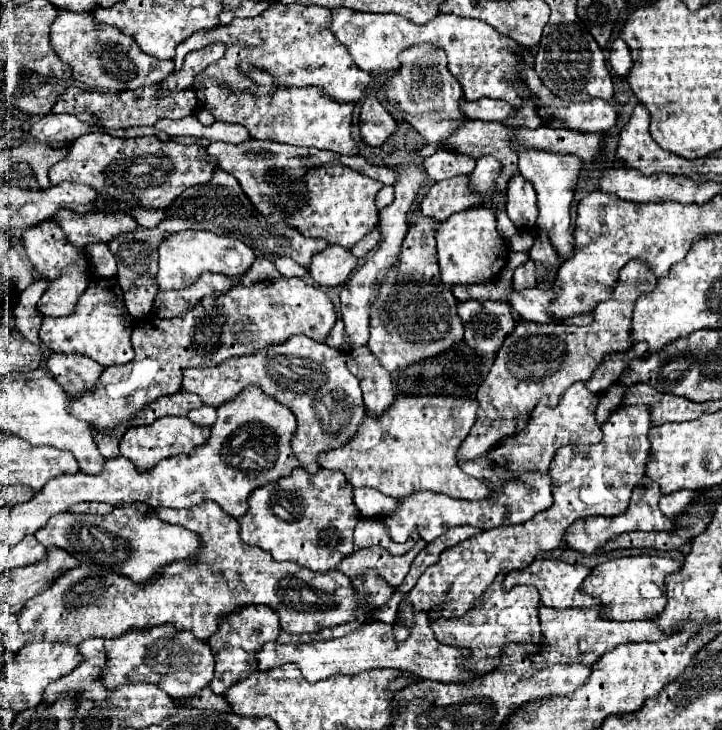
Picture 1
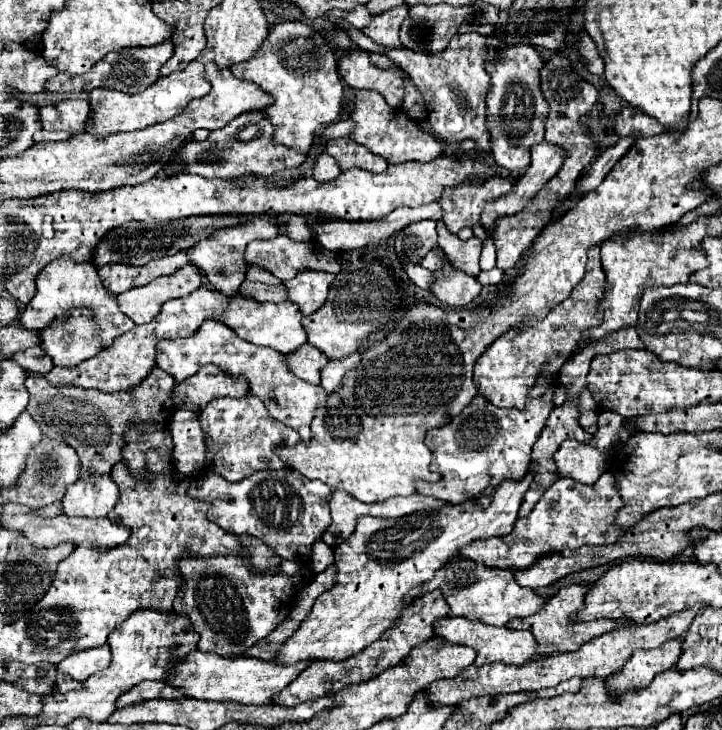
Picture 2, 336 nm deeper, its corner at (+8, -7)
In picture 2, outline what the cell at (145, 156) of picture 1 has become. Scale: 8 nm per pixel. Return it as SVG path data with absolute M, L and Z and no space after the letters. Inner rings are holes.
M245 112L231 120L225 128L213 130L205 142L187 142L181 148L185 160L185 172L199 174L203 178L239 178L239 176L273 176L285 168L295 168L307 160L305 152L291 152L273 142L273 128L263 112Z

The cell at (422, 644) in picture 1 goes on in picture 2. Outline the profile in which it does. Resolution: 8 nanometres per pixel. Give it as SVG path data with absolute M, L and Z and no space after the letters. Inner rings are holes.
M191 652L179 668L175 668L175 680L171 680L171 688L179 688L189 698L199 700L233 700L239 704L271 704L273 696L277 696L285 686L289 686L303 670L305 662L297 662L293 666L273 664L259 658L223 658L211 656L205 652Z

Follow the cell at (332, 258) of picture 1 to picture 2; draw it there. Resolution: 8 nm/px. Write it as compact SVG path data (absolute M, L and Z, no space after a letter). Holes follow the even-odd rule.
M301 270L293 280L285 280L283 284L287 284L287 300L297 304L303 316L309 316L323 306L333 280L335 276L327 272Z

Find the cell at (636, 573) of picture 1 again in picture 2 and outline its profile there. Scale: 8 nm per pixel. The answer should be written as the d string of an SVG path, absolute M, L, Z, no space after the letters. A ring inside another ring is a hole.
M573 584L573 586L565 586L561 588L553 598L547 600L545 608L527 616L527 618L519 618L519 620L511 620L509 628L511 630L529 630L535 636L535 642L539 644L539 656L555 656L555 654L565 654L565 652L573 652L579 646L583 646L583 642L589 642L591 638L597 638L605 632L611 632L613 628L625 626L623 620L593 620L593 622L581 622L581 624L573 624L569 622L569 616L577 610L583 608L583 596L587 592L587 584Z

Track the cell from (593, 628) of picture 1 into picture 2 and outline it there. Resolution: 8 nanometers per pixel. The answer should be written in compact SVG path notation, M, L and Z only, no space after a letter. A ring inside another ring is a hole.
M441 618L433 624L435 636L439 640L449 640L451 644L463 644L469 648L475 648L475 664L491 664L491 662L505 662L505 664L527 664L531 660L537 660L537 642L531 632L527 630L511 630L507 626L487 626L481 622L471 622L463 618Z

